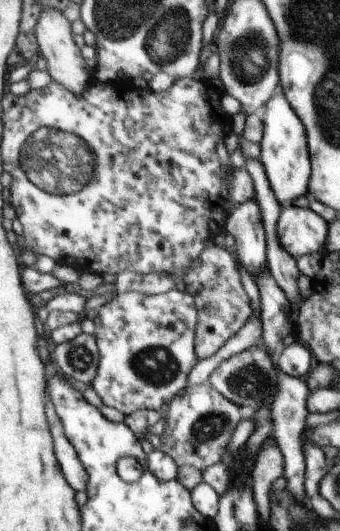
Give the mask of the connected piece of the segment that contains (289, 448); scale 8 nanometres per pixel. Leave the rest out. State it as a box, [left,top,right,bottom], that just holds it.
[271,369,310,505]

